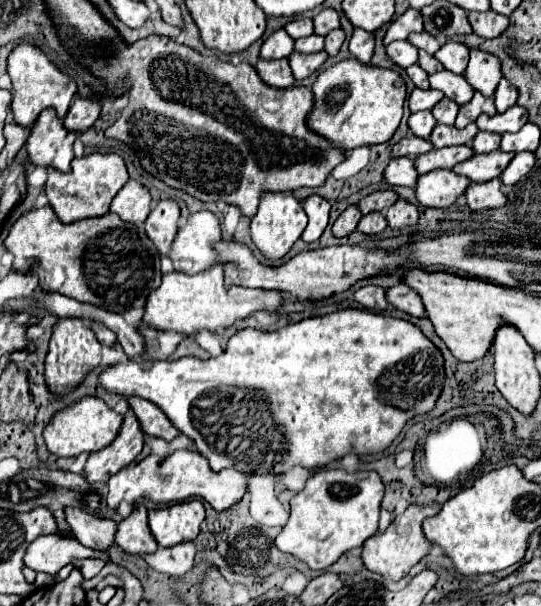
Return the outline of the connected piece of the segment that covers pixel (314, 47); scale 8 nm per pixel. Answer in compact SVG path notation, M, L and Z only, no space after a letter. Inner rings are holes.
M311 34L311 36L299 38L299 40L295 42L295 50L301 52L301 54L321 52L321 50L323 50L323 40L325 40L325 36L319 36L319 34Z

